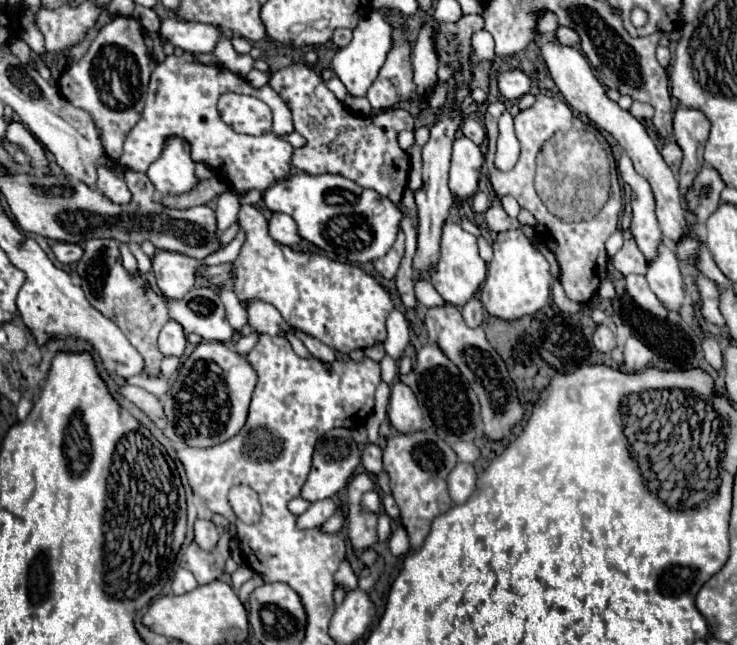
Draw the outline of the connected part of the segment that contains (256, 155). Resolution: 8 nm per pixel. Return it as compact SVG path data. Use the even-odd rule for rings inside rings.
M191 54L167 56L167 60L163 64L157 64L157 68L151 74L143 116L129 132L123 154L117 162L123 168L145 174L151 164L151 150L163 150L167 136L181 136L191 144L193 162L205 162L215 172L225 176L235 190L247 192L251 188L257 188L263 192L265 188L269 188L277 180L283 180L283 176L289 176L291 172L293 146L281 138L283 134L289 132L293 132L291 110L273 88L269 86L253 88L243 76L233 74L225 66L199 64L193 60ZM229 90L259 96L259 100L263 100L271 108L273 112L271 134L263 136L237 134L231 126L227 126L221 120L217 112L217 100L221 94Z

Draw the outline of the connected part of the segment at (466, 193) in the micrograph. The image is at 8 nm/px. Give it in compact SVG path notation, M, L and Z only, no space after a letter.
M457 136L453 142L449 188L455 192L457 200L471 198L477 192L477 180L481 174L483 154L469 138Z

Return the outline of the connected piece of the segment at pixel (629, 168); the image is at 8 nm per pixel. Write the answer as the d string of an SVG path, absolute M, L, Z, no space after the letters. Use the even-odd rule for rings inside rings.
M621 156L621 160L617 162L617 170L621 174L621 178L631 186L631 206L633 206L633 220L631 220L631 232L633 238L639 246L639 250L643 252L643 256L647 260L655 258L657 252L657 244L659 240L663 240L659 224L655 220L655 200L653 200L653 192L649 182L639 176L629 160L629 156Z

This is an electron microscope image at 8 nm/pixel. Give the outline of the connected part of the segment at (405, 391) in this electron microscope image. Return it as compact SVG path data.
M395 382L391 386L391 400L387 406L387 416L397 432L417 432L423 426L423 414L413 390L405 382Z

